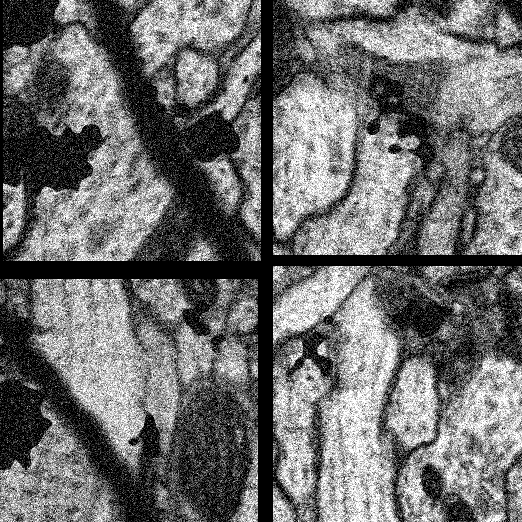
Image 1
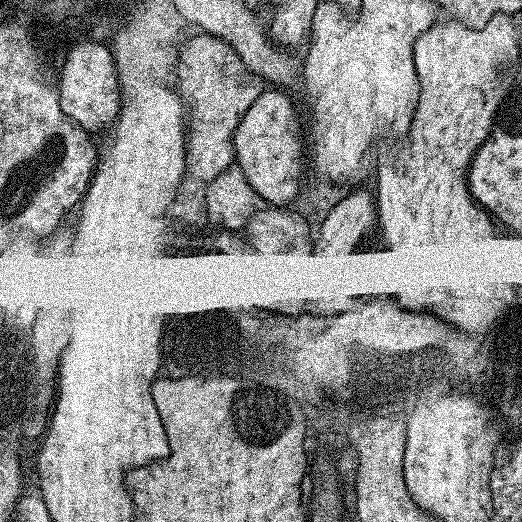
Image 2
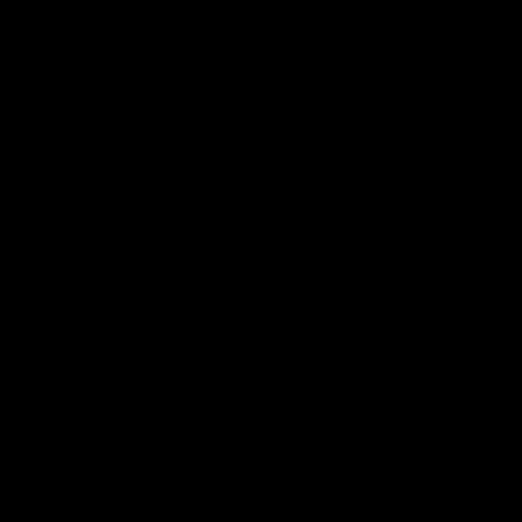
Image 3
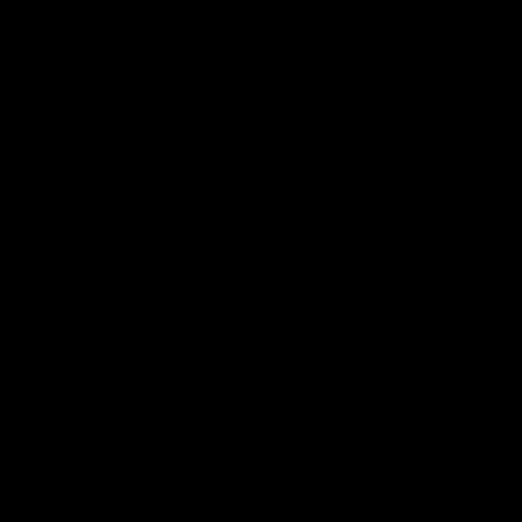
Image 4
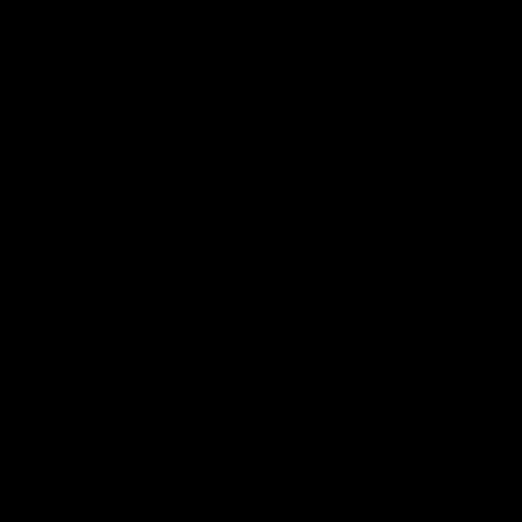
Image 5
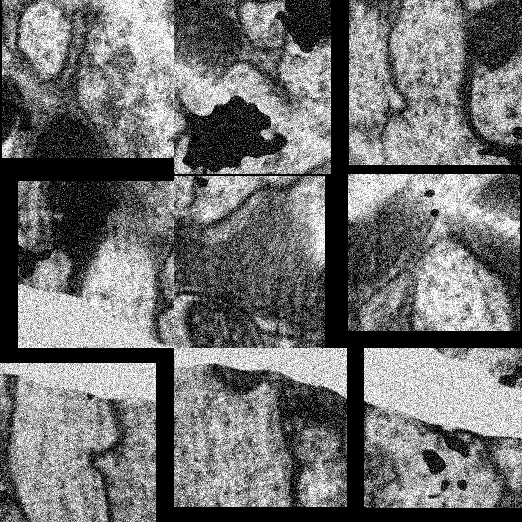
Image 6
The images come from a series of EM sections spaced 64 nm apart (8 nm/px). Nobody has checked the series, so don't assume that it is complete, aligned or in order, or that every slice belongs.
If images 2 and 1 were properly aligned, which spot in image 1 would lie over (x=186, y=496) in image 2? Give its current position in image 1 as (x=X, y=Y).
(x=72, y=485)

